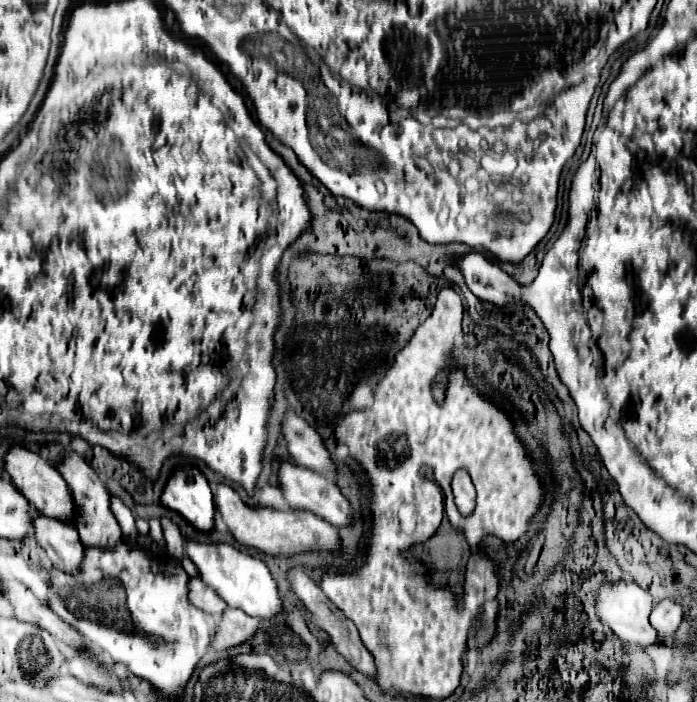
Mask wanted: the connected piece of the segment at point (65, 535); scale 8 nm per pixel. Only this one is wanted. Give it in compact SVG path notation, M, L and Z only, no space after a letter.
M36 516L34 532L38 544L46 550L52 568L64 574L80 574L80 564L84 560L84 544L70 522L60 522L56 518Z

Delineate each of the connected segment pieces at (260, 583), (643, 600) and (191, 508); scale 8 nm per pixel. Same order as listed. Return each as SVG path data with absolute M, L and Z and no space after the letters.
M196 542L186 544L186 554L198 566L198 572L200 572L200 578L204 580L204 584L214 588L216 594L222 596L222 600L230 608L238 608L238 610L246 612L248 616L258 616L258 618L266 618L266 620L284 614L282 598L278 594L278 584L272 578L268 566L260 558L244 554L242 550L236 550L228 544L208 546L208 544L196 544Z
M620 578L614 582L602 582L596 594L596 614L604 626L608 626L620 640L624 642L636 642L640 646L652 646L658 642L656 630L648 622L648 616L652 612L652 598L646 596L638 584L634 584L628 578Z
M178 468L162 492L162 504L178 512L198 532L214 530L214 498L204 474L196 468Z

